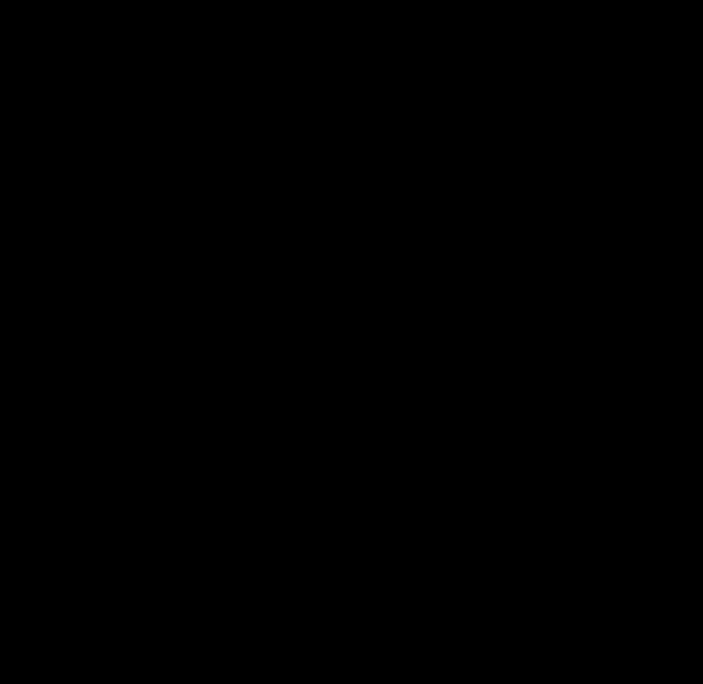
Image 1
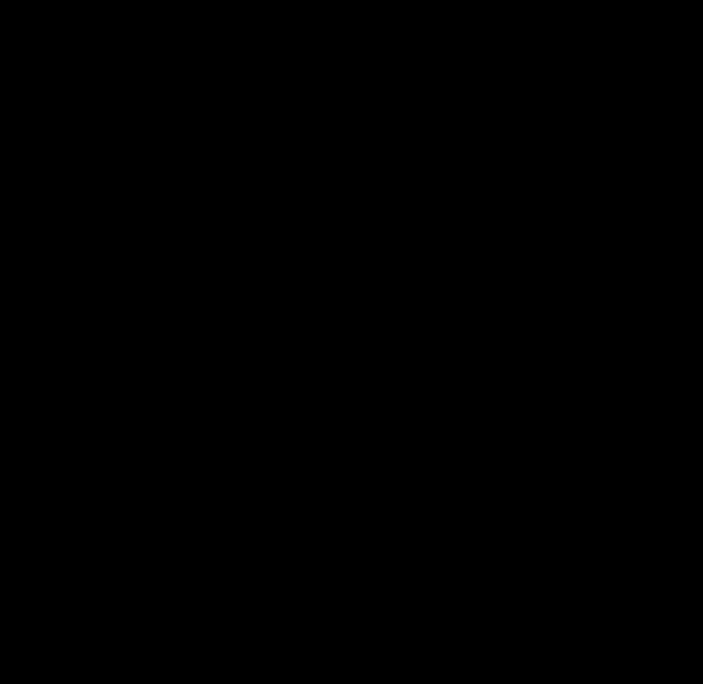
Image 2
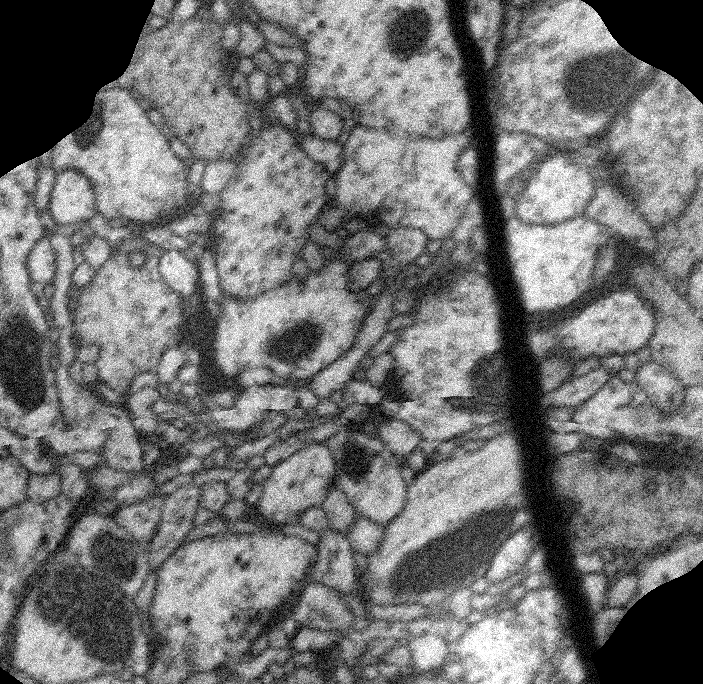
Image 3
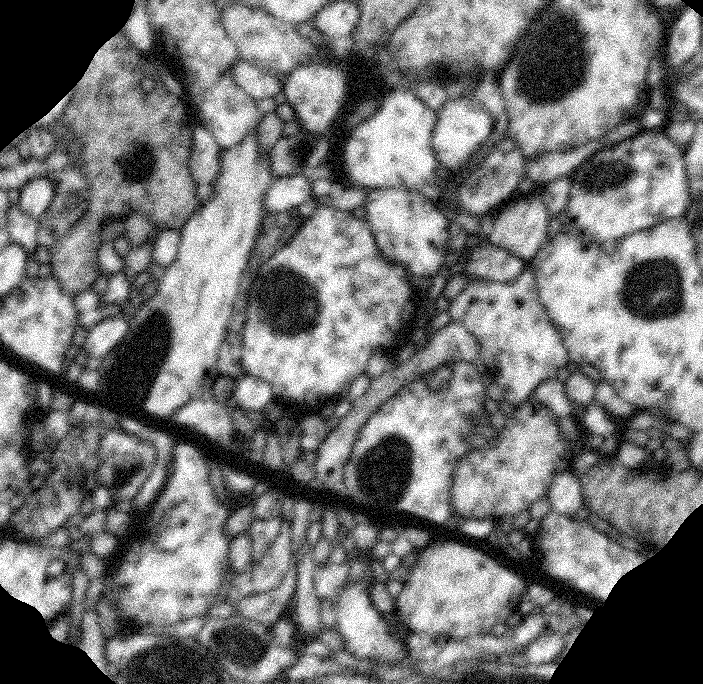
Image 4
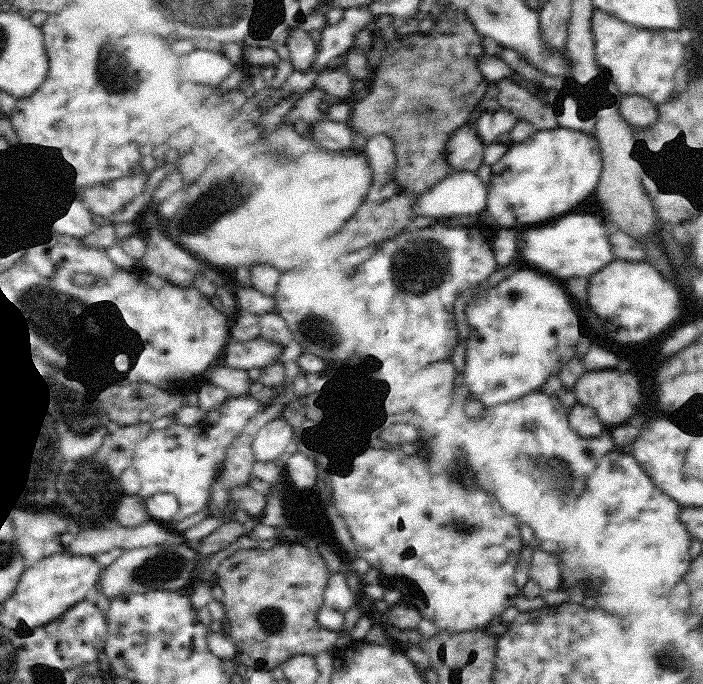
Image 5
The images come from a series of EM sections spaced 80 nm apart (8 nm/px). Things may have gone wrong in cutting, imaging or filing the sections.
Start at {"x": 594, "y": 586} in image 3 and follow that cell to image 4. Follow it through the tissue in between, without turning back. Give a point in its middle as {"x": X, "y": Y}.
{"x": 38, "y": 197}

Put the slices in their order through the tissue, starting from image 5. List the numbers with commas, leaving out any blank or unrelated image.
5, 3, 4

